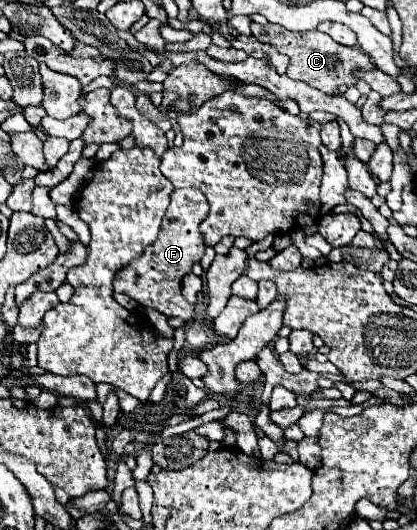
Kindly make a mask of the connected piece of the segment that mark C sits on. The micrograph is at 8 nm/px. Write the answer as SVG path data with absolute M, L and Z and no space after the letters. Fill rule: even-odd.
M252 22L252 34L260 40L266 42L270 46L274 46L278 52L286 54L290 58L290 70L286 70L286 76L292 80L302 80L306 84L310 84L312 88L322 90L324 94L336 94L338 88L344 86L356 86L356 82L360 80L358 76L354 76L356 70L372 70L374 62L368 54L364 54L358 48L348 48L342 46L338 42L334 42L328 34L318 32L318 30L310 30L306 34L302 32L290 32L282 26L274 26L274 24L256 24Z

